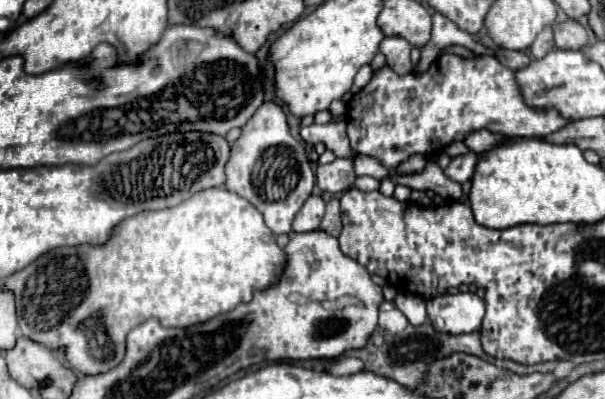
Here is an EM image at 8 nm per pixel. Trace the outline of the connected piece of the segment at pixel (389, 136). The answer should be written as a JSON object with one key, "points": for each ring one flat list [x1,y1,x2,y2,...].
{"points":[[442,54,432,62,432,66,424,74,406,74,398,76,392,68,384,66,378,70,368,86,364,86,358,94,348,102,348,138,350,146,366,156,378,158,386,168,396,168,412,154,434,154,444,146,464,140,466,132,486,128,494,134,502,136,520,136,520,138,546,138,574,120,564,118,558,110,538,110,524,102,522,90,516,82,514,70,506,68,494,56,470,56,462,58,458,54]]}

